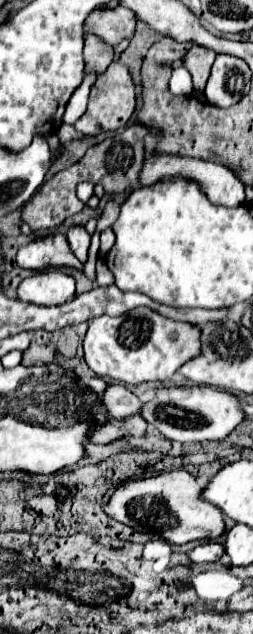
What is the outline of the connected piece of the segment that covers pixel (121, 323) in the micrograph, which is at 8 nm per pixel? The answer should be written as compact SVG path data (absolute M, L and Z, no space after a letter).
M136 308L116 318L94 318L84 338L84 358L92 372L124 384L168 380L184 362L198 356L198 352L200 332L194 324L174 322L150 308Z

